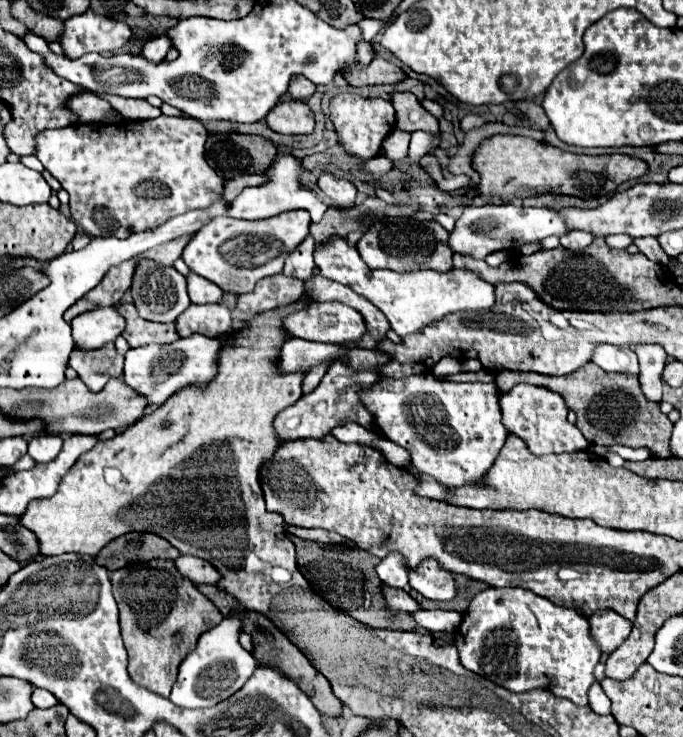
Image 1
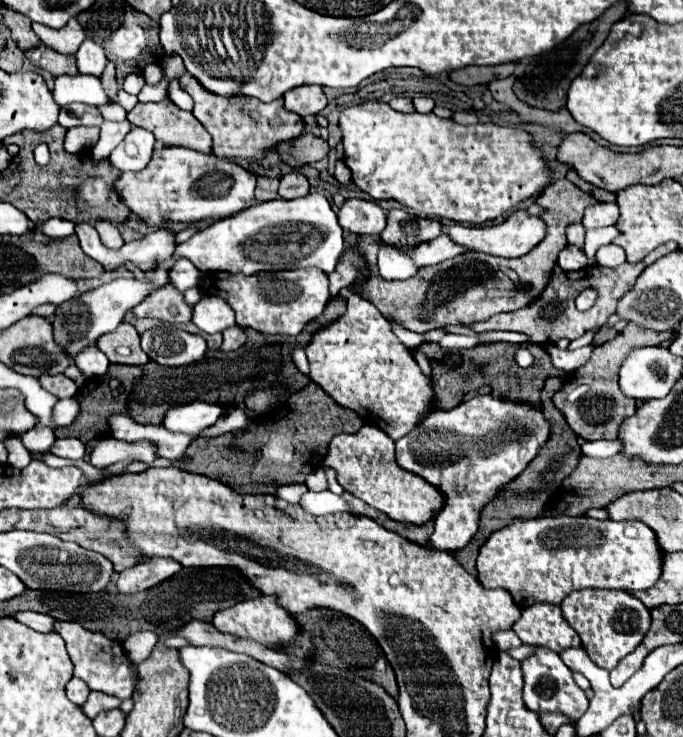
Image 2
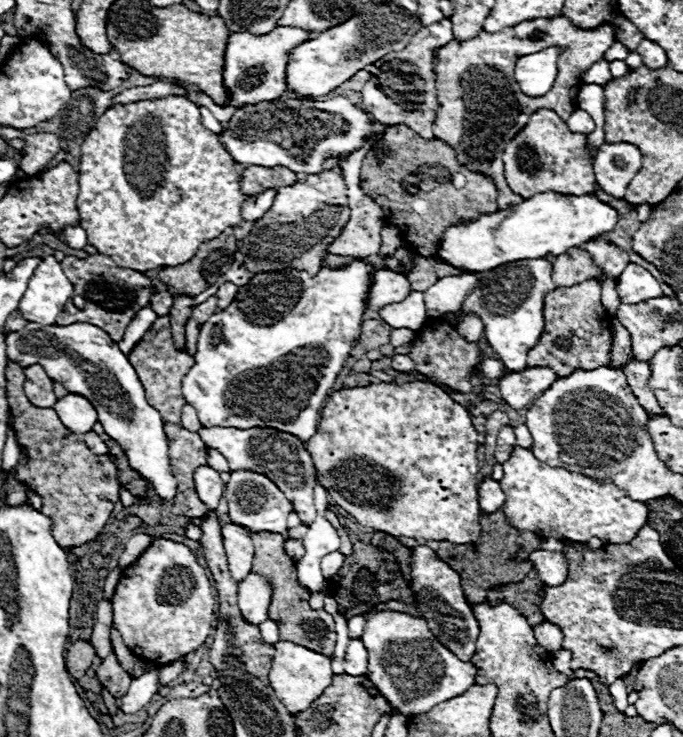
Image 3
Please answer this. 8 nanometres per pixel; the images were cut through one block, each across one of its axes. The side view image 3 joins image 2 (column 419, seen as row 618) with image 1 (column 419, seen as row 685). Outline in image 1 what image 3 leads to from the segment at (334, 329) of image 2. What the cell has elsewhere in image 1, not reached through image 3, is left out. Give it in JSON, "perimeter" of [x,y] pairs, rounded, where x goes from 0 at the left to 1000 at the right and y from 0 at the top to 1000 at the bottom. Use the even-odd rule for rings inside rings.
{"perimeter":[[[606,507],[597,513],[556,513],[551,524],[539,529],[527,529],[527,543],[542,556],[548,567],[548,581],[568,597],[592,605],[603,619],[603,632],[630,649],[638,649],[644,657],[656,662],[673,659],[709,659],[709,643],[726,627],[738,600],[741,581],[732,573],[732,551],[729,551],[729,526],[726,521],[706,518],[662,518],[641,516],[633,507]]]}

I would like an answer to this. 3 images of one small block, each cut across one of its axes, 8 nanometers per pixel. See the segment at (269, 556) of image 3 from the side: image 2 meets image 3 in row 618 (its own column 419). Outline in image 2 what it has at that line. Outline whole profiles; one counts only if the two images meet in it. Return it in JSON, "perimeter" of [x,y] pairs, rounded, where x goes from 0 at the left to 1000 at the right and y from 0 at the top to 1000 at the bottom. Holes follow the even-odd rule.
{"perimeter":[[[826,239],[811,242],[785,269],[802,288],[794,290],[802,315],[799,323],[761,350],[729,350],[706,342],[682,342],[638,361],[618,364],[597,380],[562,380],[553,372],[542,374],[533,385],[518,388],[524,402],[553,415],[565,434],[586,440],[603,450],[627,450],[647,442],[688,442],[714,434],[732,423],[750,423],[773,415],[794,399],[817,353],[817,342],[829,334],[829,307],[852,301],[858,280],[873,277],[873,269],[846,258]]]}

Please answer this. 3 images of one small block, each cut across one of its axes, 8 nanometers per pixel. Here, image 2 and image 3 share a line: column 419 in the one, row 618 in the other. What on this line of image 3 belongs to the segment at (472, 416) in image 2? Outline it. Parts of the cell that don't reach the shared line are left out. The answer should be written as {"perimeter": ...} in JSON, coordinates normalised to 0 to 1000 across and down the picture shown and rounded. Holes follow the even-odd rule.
{"perimeter":[[[609,741],[603,754],[600,792],[609,806],[606,811],[618,830],[618,839],[627,841],[627,852],[659,885],[665,885],[676,898],[685,898],[697,882],[697,866],[703,860],[703,852],[676,803],[673,782],[662,771],[653,771],[653,763],[641,760],[641,754],[635,754],[635,746],[630,746],[627,741]]]}

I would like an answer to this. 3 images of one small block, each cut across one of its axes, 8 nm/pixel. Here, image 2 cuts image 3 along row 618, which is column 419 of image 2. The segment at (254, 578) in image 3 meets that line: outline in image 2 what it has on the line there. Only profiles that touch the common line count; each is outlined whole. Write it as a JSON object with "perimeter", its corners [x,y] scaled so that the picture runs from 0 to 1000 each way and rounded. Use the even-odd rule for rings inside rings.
{"perimeter":[[[647,312],[647,318],[641,323],[635,323],[633,328],[618,328],[603,339],[586,339],[592,345],[597,345],[612,361],[630,361],[630,358],[644,358],[650,353],[659,353],[665,347],[679,345],[679,334],[662,328],[653,318],[653,312]]]}

